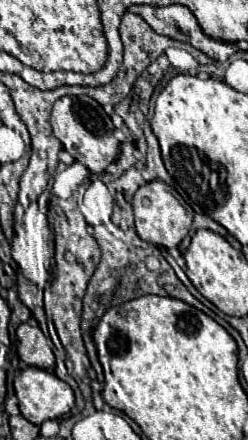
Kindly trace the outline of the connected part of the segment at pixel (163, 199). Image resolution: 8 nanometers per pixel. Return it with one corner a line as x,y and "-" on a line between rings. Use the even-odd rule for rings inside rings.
161,180
147,182
135,192
133,210
135,210
135,228
137,228
139,238
155,246
165,246
165,248
179,246
179,242
187,236
191,228
194,215
193,209
185,201
181,202
175,198
169,186
-
183,206
186,207
183,208

